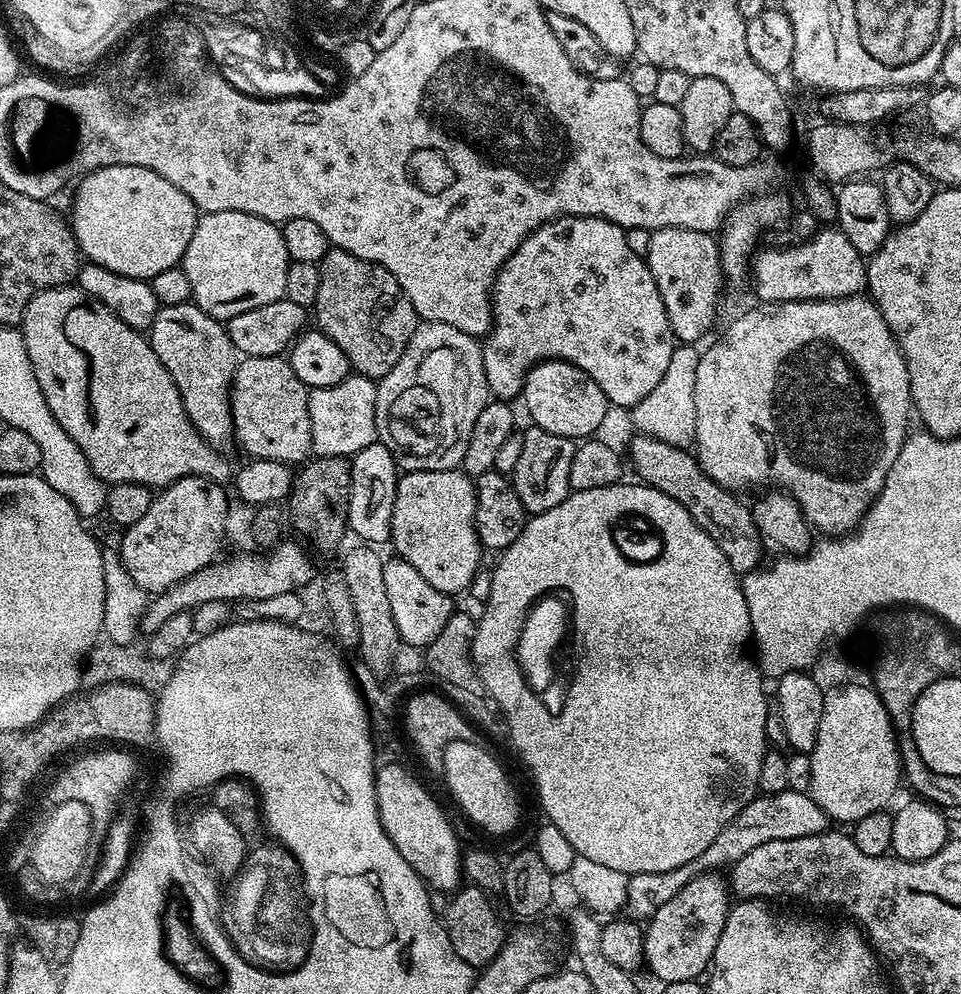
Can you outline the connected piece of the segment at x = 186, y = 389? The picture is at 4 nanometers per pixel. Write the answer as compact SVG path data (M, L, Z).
M194 303L178 306L162 306L156 311L156 317L150 329L150 339L154 354L170 370L170 378L174 378L174 386L178 386L178 394L182 394L182 406L186 406L186 414L190 422L202 434L207 444L221 450L233 443L232 434L232 379L236 377L238 353L230 342L227 327L210 314L206 314Z

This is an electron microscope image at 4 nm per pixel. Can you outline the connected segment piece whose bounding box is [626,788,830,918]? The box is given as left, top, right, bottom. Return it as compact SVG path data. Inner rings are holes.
M788 788L773 796L758 794L749 804L744 805L741 812L734 814L734 818L730 818L730 822L722 826L718 838L714 838L714 842L710 842L710 846L706 846L706 850L702 850L698 858L686 862L686 866L678 866L665 872L637 872L629 875L626 907L633 912L629 912L633 917L650 918L694 877L703 876L713 870L727 869L746 858L750 850L755 850L766 842L782 842L786 838L810 838L814 834L829 831L829 828L830 821L826 810L822 810L822 806L818 806L818 802L814 802L814 798L807 792L795 792L793 788Z

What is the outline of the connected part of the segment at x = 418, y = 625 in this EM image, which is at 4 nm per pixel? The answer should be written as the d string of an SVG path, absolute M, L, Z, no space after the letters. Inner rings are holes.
M391 559L384 560L382 575L390 610L394 614L394 626L398 626L400 643L407 647L409 644L412 648L420 648L419 650L427 649L428 644L434 642L438 634L442 634L442 626L446 626L453 614L453 597L447 592L434 590L434 586L430 586L430 582L426 582L426 578L422 578L422 574L418 574L418 570L414 570L408 560Z

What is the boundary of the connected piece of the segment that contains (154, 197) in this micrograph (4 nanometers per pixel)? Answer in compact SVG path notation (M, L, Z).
M106 166L87 173L80 182L72 200L70 227L85 261L149 282L154 274L183 261L186 246L194 238L198 210L178 186L142 166Z

